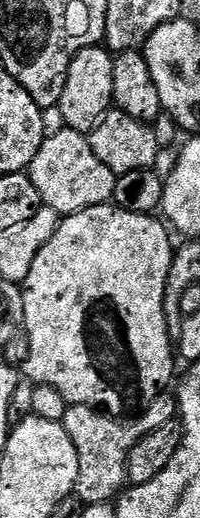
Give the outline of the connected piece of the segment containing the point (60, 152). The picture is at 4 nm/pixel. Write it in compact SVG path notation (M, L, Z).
M65 126L59 129L59 132L51 131L47 135L28 169L36 190L40 190L43 205L65 218L92 206L111 203L118 177L92 154L92 146L83 133Z

